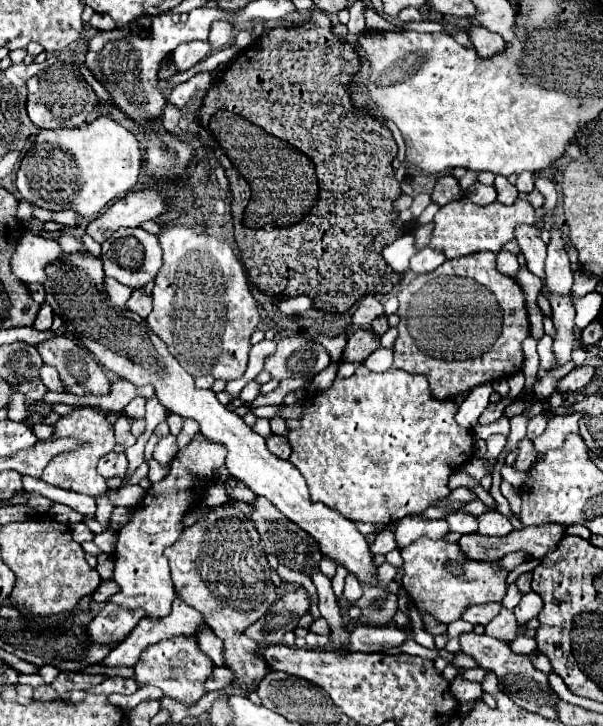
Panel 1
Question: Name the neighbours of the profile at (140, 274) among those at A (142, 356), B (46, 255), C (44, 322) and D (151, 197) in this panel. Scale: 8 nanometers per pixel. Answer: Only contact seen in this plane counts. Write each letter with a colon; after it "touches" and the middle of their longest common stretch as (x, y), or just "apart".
A: touches (102, 266)
B: apart
C: apart
D: touches (120, 228)

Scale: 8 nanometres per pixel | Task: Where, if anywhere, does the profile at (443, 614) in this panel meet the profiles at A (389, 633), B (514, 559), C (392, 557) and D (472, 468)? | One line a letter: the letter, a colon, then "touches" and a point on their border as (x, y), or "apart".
A: apart
B: touches (501, 568)
C: touches (403, 567)
D: apart

